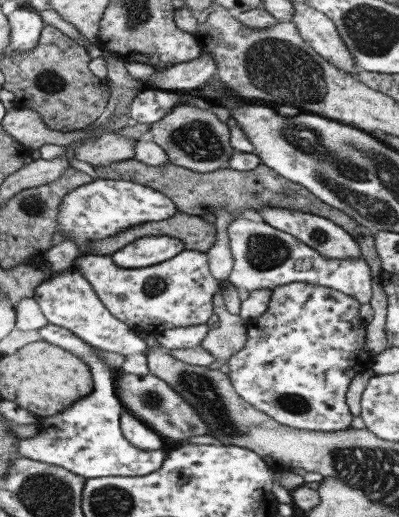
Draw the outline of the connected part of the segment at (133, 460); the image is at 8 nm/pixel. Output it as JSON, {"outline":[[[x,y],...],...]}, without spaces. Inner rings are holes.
{"outline":[[[47,323],[38,329],[38,333],[42,341],[70,351],[80,358],[90,370],[93,387],[88,397],[80,403],[68,407],[56,416],[42,418],[37,424],[39,433],[35,437],[19,439],[18,455],[32,461],[56,465],[69,473],[84,477],[85,481],[94,477],[146,476],[161,469],[164,450],[142,451],[132,448],[121,435],[119,418],[123,409],[114,393],[114,376],[118,368],[105,364],[97,357],[96,349],[78,339],[68,329]]]}

